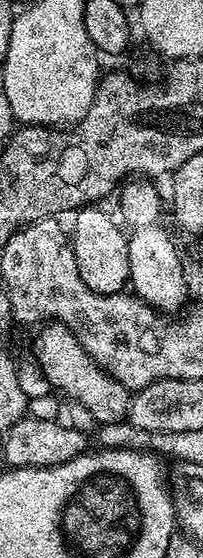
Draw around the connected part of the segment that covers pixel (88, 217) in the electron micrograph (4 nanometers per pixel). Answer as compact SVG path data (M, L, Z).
M88 206L74 213L73 247L77 258L77 270L81 274L81 282L85 282L89 290L97 294L117 294L124 291L129 284L128 233L116 217L115 221L109 213L102 212L99 208L102 207Z

